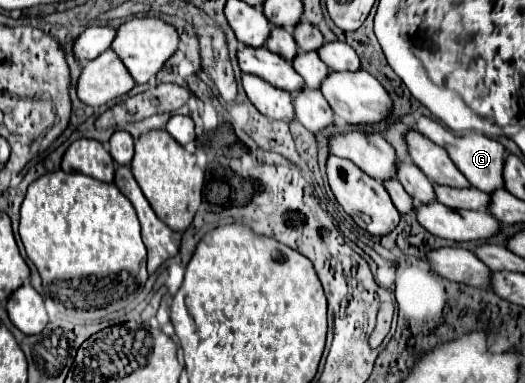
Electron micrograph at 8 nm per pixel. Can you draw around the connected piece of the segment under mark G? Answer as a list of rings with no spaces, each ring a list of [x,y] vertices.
[[[422,115],[418,119],[418,131],[428,137],[432,143],[444,147],[452,159],[452,163],[458,167],[458,171],[462,175],[468,177],[470,185],[484,191],[484,193],[492,193],[494,189],[498,187],[504,187],[502,185],[502,165],[504,165],[504,155],[506,155],[506,149],[496,141],[496,139],[490,139],[486,135],[480,135],[480,133],[466,133],[466,135],[454,135],[454,133],[448,133],[448,129],[444,129],[438,121],[434,121],[432,117],[426,117]]]

